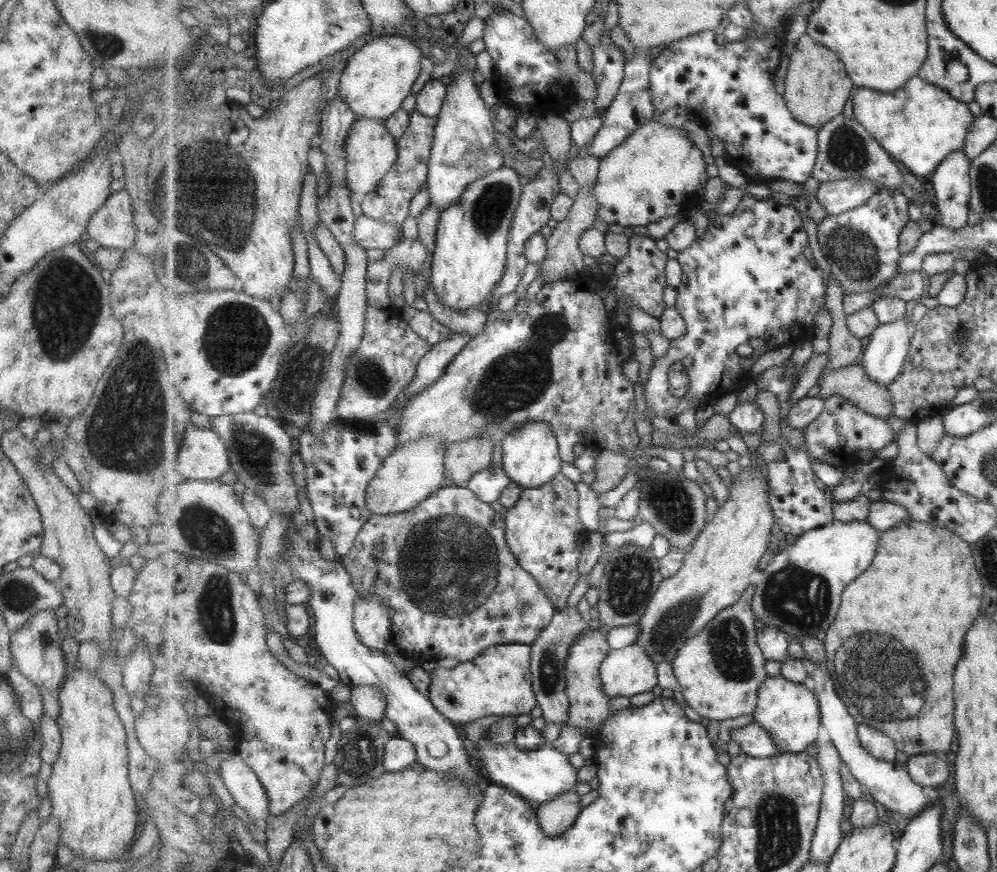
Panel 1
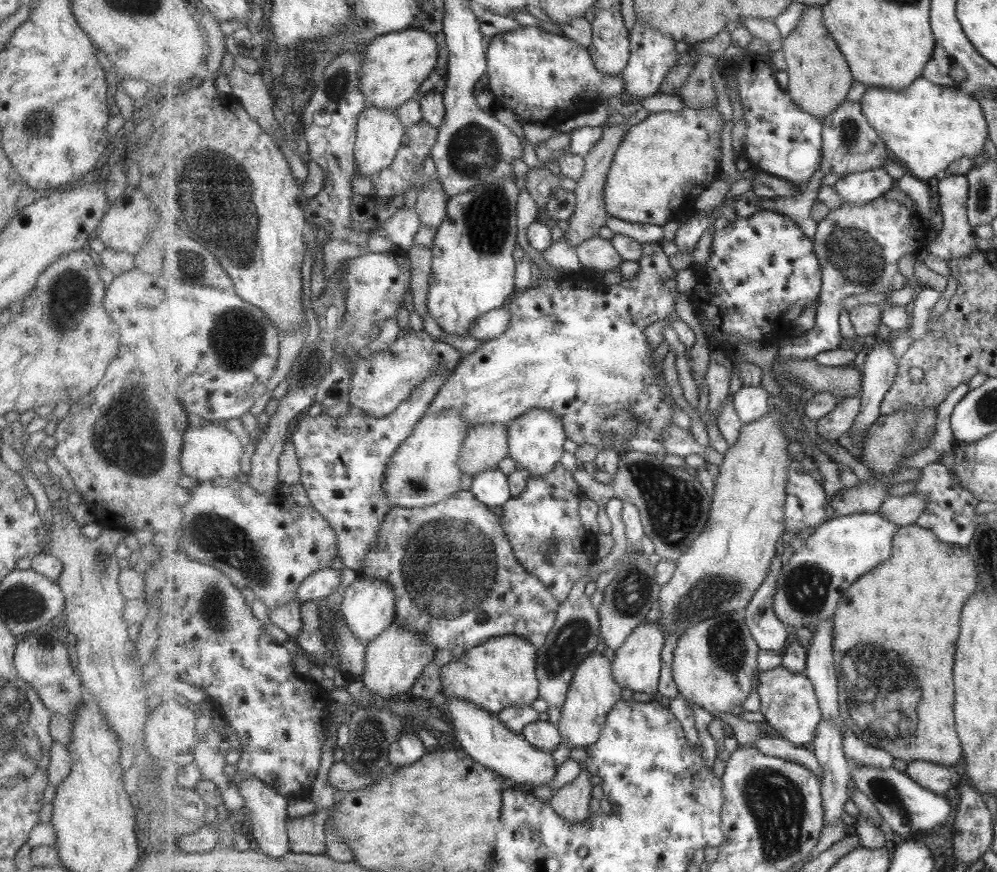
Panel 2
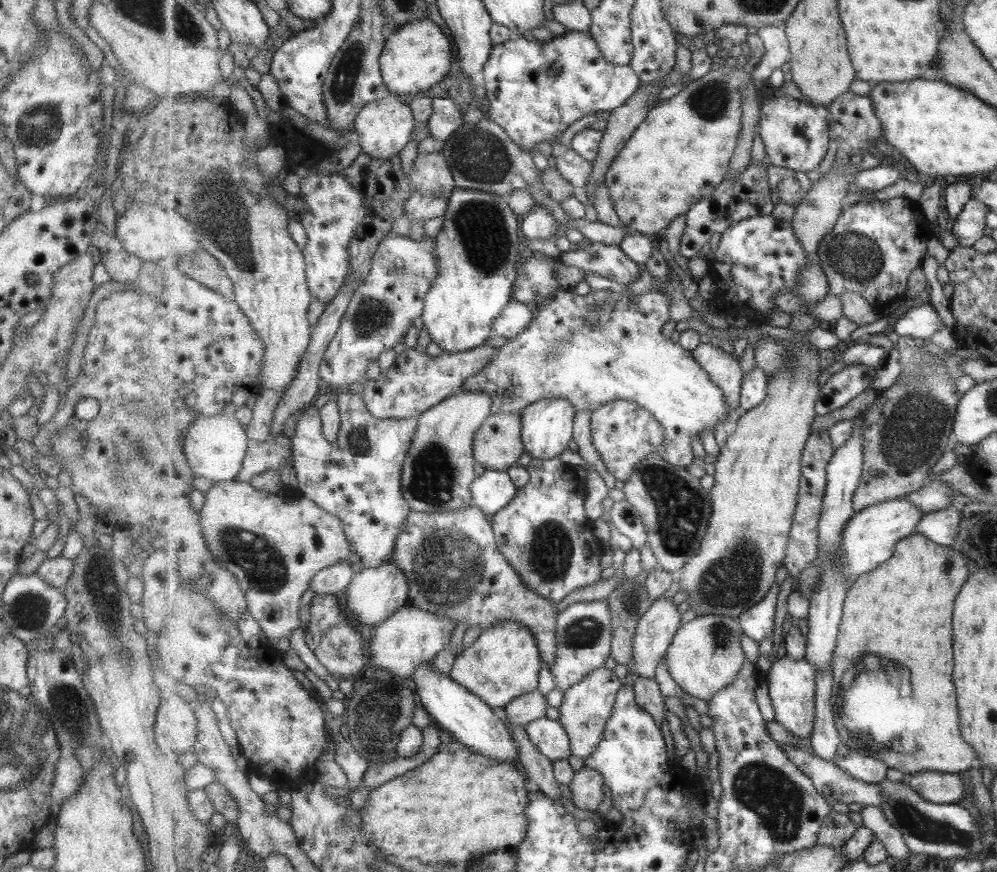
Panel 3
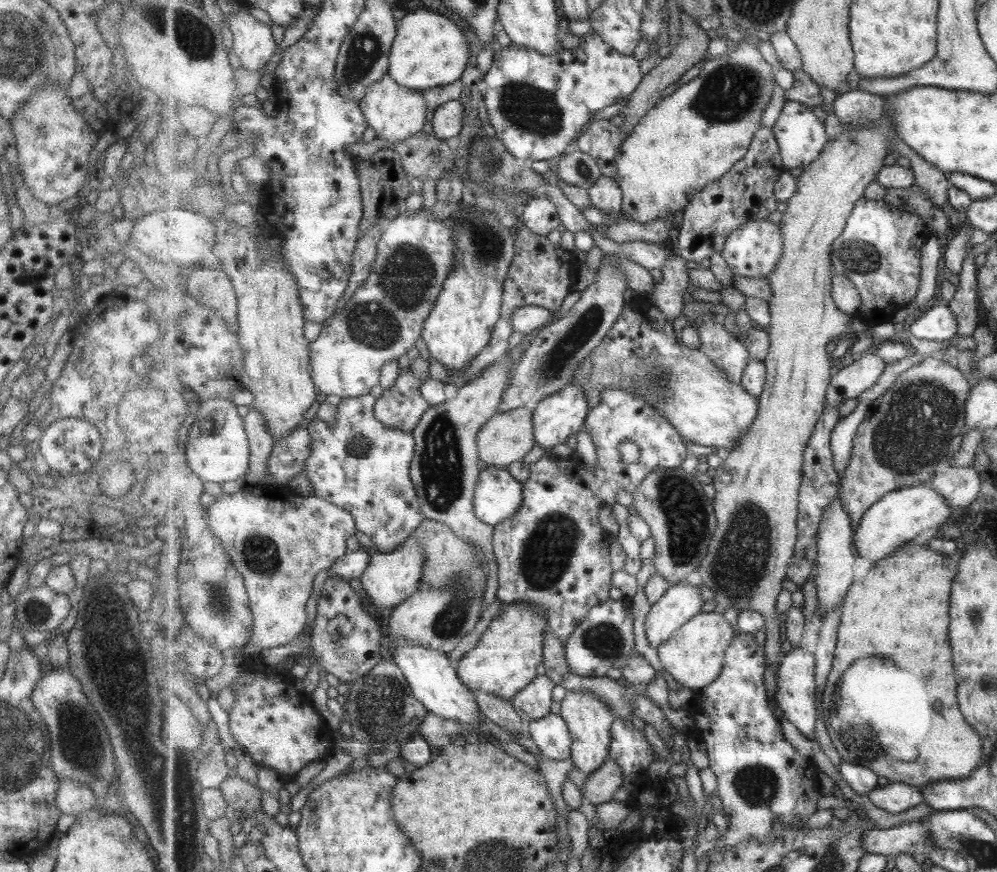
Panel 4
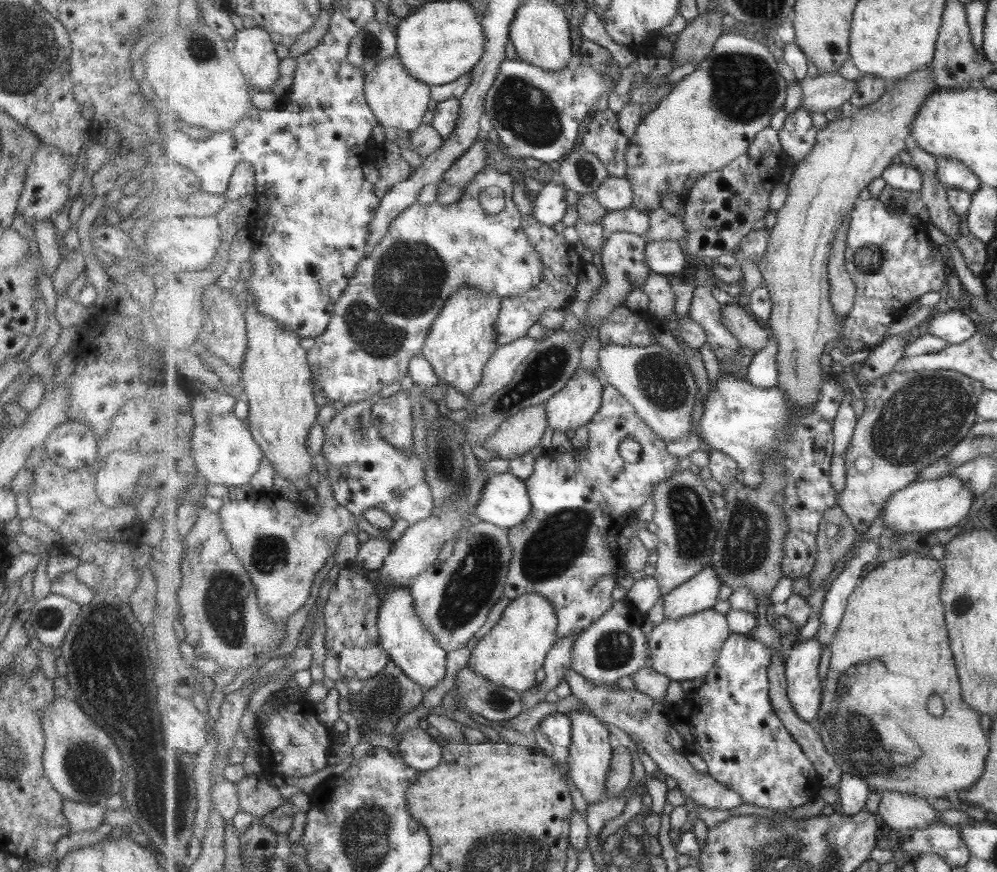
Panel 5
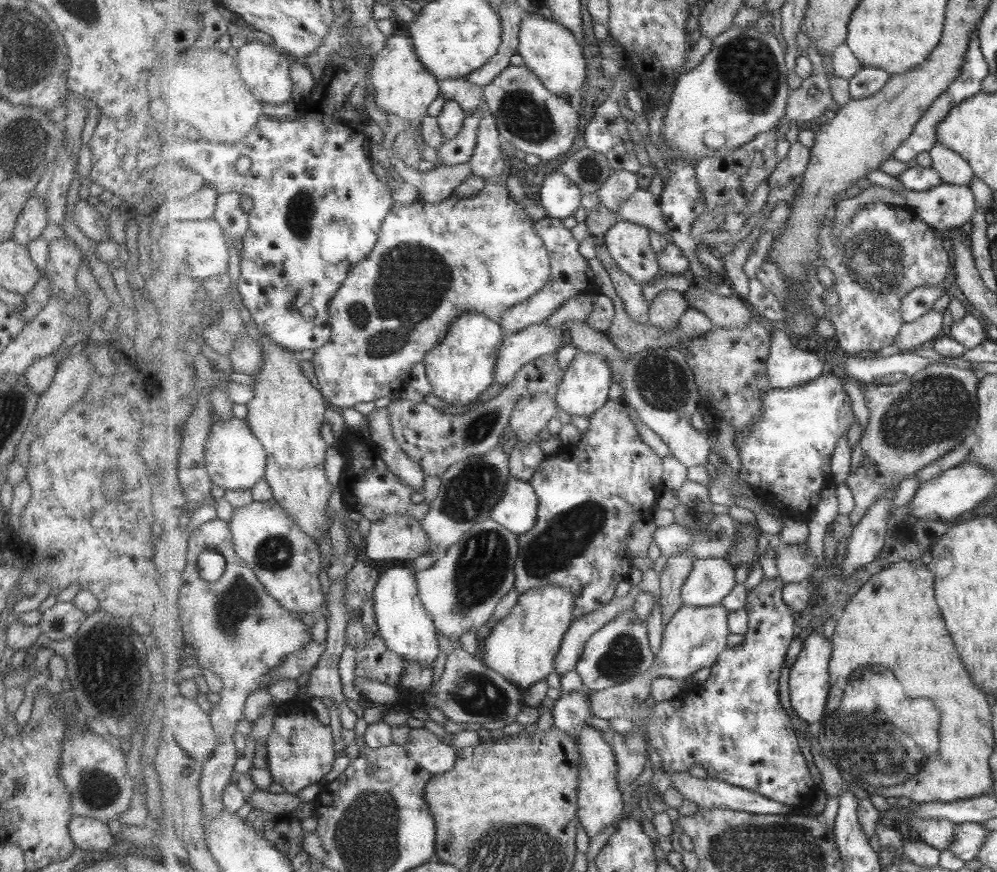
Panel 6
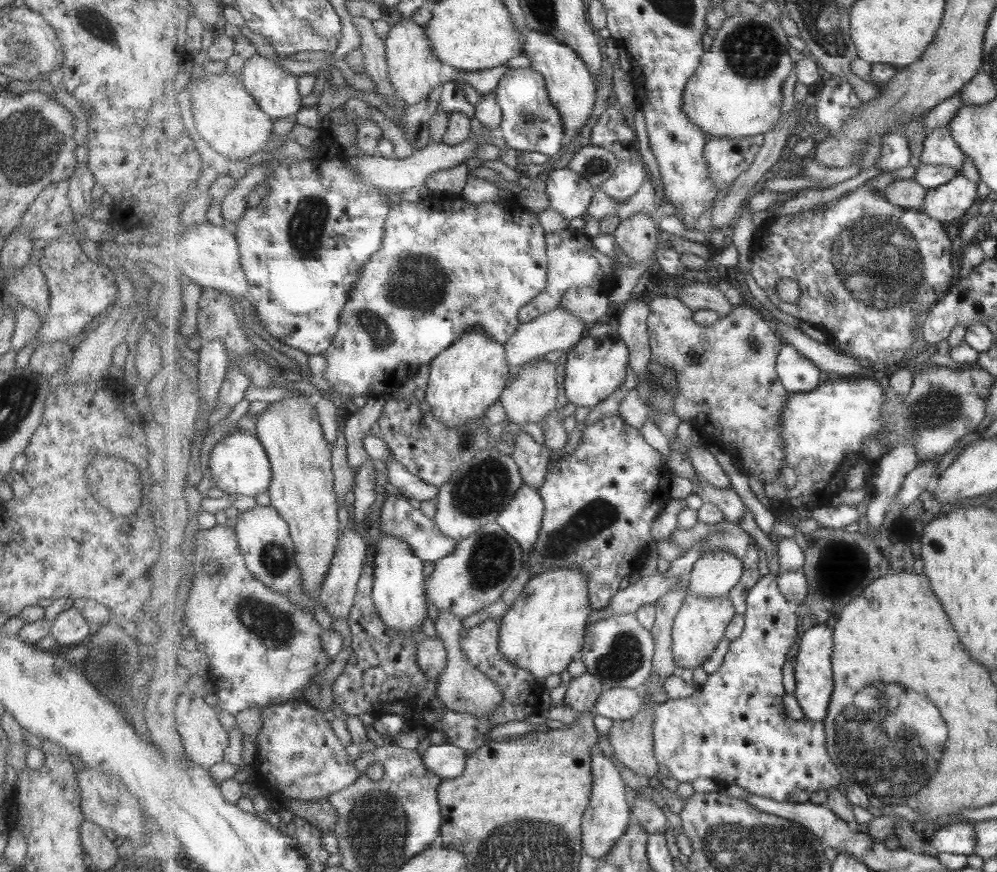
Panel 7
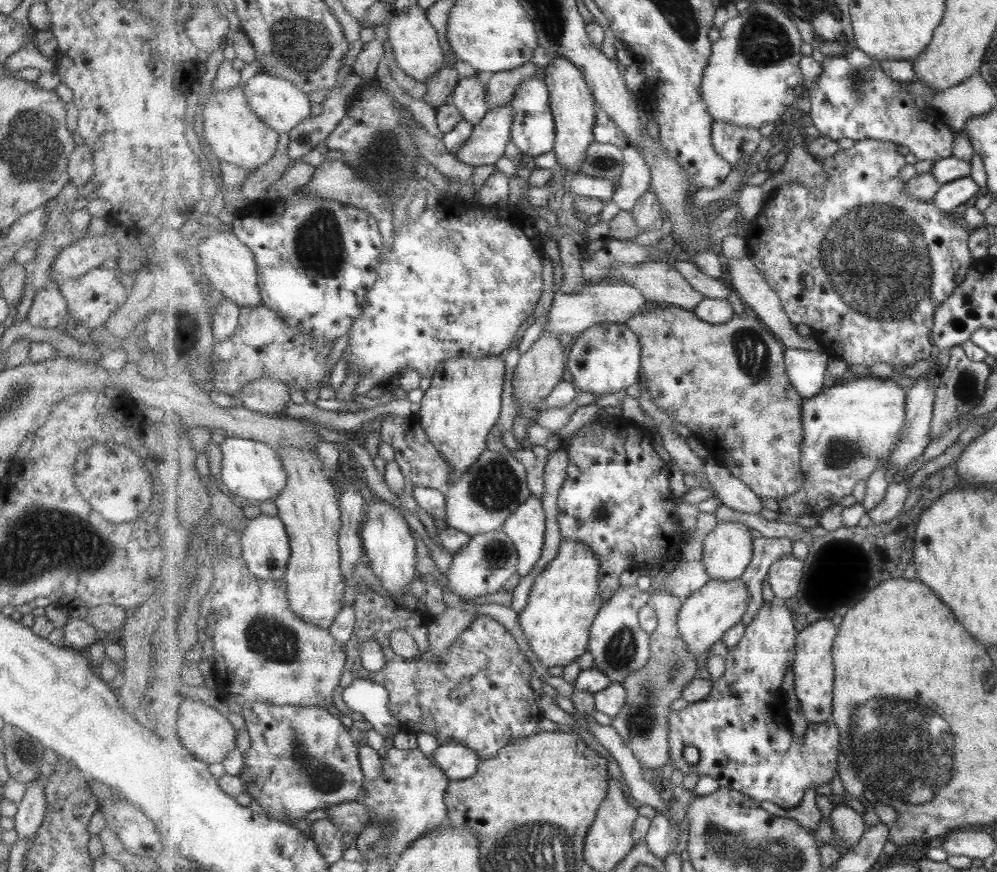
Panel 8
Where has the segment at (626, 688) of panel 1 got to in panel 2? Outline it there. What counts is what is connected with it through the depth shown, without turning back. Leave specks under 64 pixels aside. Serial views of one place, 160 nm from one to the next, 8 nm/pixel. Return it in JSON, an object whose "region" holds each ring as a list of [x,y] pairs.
{"region":[[[660,621],[651,623],[641,623],[633,632],[633,635],[627,638],[627,641],[615,653],[612,662],[613,672],[617,684],[621,688],[627,688],[633,692],[645,692],[653,696],[659,694],[660,676],[662,671],[662,650],[666,644],[665,631],[663,631]]]}

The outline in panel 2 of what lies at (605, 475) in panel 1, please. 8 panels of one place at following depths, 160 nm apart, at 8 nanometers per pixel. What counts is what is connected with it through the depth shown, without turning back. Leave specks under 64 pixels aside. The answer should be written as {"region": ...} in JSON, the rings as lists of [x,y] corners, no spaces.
{"region":[[[639,451],[621,453],[617,472],[608,484],[597,482],[580,466],[573,473],[583,495],[593,500],[599,508],[595,519],[598,526],[601,526],[602,534],[610,534],[611,531],[611,523],[605,513],[605,506],[611,498],[635,504],[642,515],[646,536],[655,544],[656,554],[662,559],[676,562],[692,548],[708,526],[714,494],[711,494],[697,477],[689,474],[683,466],[665,464],[662,455]]]}

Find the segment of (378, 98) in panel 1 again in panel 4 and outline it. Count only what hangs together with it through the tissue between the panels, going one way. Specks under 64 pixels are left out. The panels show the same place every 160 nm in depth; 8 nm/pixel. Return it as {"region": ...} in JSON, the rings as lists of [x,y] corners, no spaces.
{"region":[[[442,7],[436,12],[418,10],[398,21],[398,34],[393,44],[388,75],[403,87],[423,92],[439,86],[448,86],[460,80],[471,60],[467,38],[455,20],[451,21]]]}

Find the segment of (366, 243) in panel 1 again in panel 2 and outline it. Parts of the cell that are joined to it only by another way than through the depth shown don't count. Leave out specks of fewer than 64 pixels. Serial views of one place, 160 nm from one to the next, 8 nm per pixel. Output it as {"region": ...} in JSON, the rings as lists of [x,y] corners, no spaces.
{"region":[[[403,207],[397,210],[395,216],[382,224],[377,234],[391,240],[394,249],[405,250],[408,253],[414,246],[413,240],[422,226],[420,214],[415,207],[413,209]]]}

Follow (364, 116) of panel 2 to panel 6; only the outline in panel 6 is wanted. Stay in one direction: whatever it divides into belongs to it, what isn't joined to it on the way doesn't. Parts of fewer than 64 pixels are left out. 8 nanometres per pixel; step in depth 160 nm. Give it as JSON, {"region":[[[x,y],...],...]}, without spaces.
{"region":[[[394,34],[387,38],[387,44],[376,56],[370,74],[374,89],[374,101],[382,111],[390,112],[411,122],[422,120],[428,115],[433,102],[440,96],[441,86],[437,78],[421,63],[417,48],[409,36]]]}

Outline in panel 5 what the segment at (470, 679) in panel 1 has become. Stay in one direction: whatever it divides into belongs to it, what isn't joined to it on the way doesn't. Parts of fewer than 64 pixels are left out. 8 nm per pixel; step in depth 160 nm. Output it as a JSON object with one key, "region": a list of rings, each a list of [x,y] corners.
{"region":[[[537,593],[524,594],[509,603],[499,624],[477,644],[473,654],[471,654],[468,667],[487,680],[494,682],[497,686],[511,688],[519,693],[533,690],[532,688],[538,684],[535,680],[537,672],[544,668],[549,652],[559,640],[557,627],[558,618],[554,604],[548,598],[545,598],[545,595]]]}

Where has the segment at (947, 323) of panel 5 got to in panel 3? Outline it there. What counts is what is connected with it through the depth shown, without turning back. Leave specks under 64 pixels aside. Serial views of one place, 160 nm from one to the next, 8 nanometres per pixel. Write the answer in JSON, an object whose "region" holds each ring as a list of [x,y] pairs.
{"region":[[[917,303],[905,310],[905,314],[898,316],[895,330],[899,337],[907,337],[911,342],[926,342],[939,330],[941,318],[931,304]]]}

